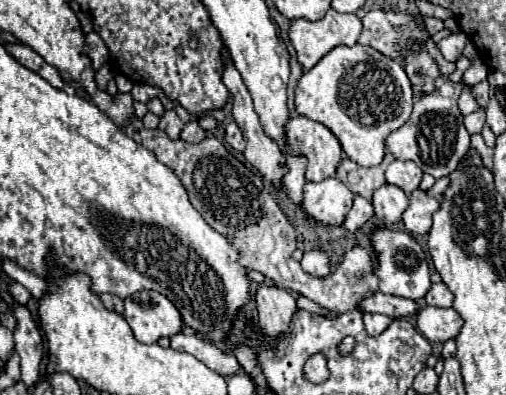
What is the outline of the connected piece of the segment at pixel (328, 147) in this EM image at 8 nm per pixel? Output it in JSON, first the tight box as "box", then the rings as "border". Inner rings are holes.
{"box":[286,116,342,182],"border":[[[296,116],[290,118],[286,136],[290,152],[304,154],[308,158],[306,180],[320,182],[336,174],[336,168],[342,160],[342,146],[324,124],[306,116]]]}

